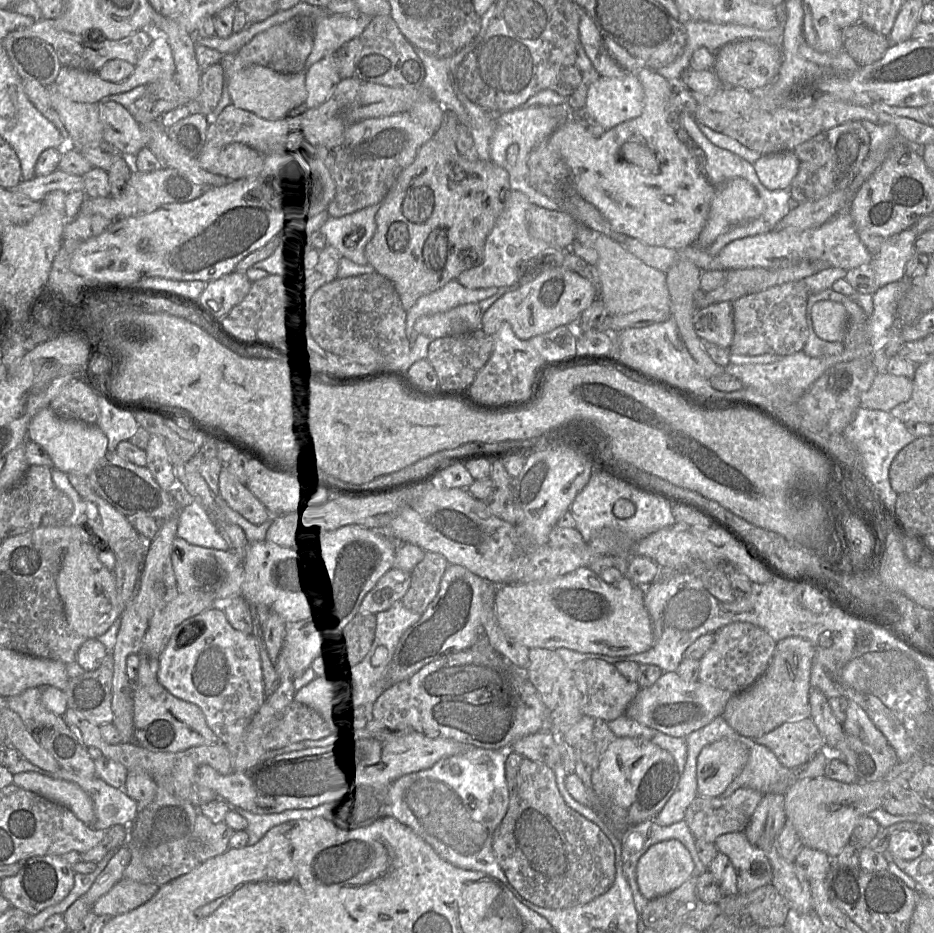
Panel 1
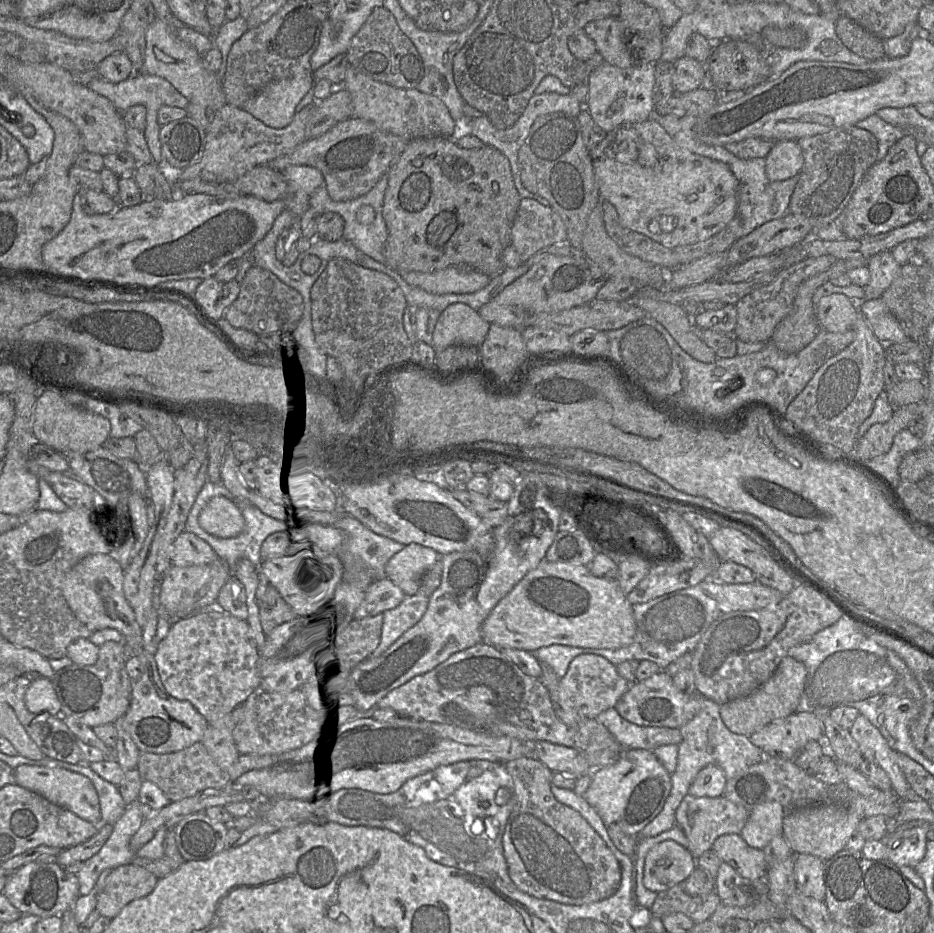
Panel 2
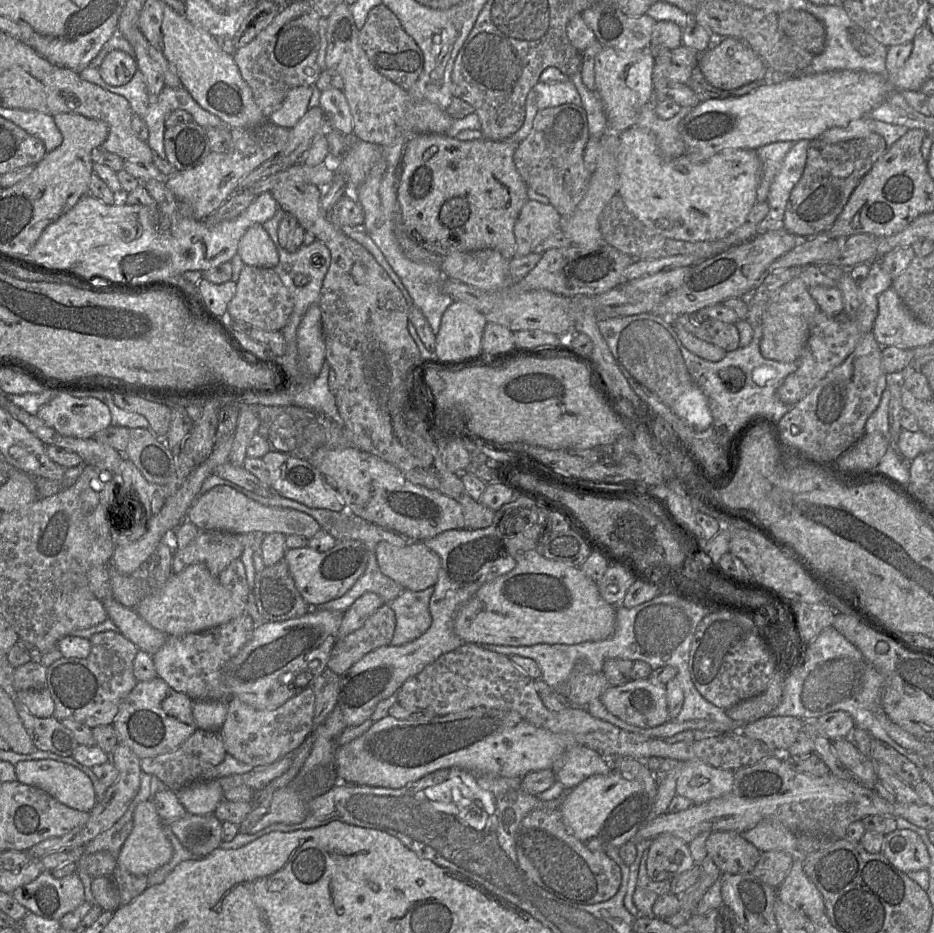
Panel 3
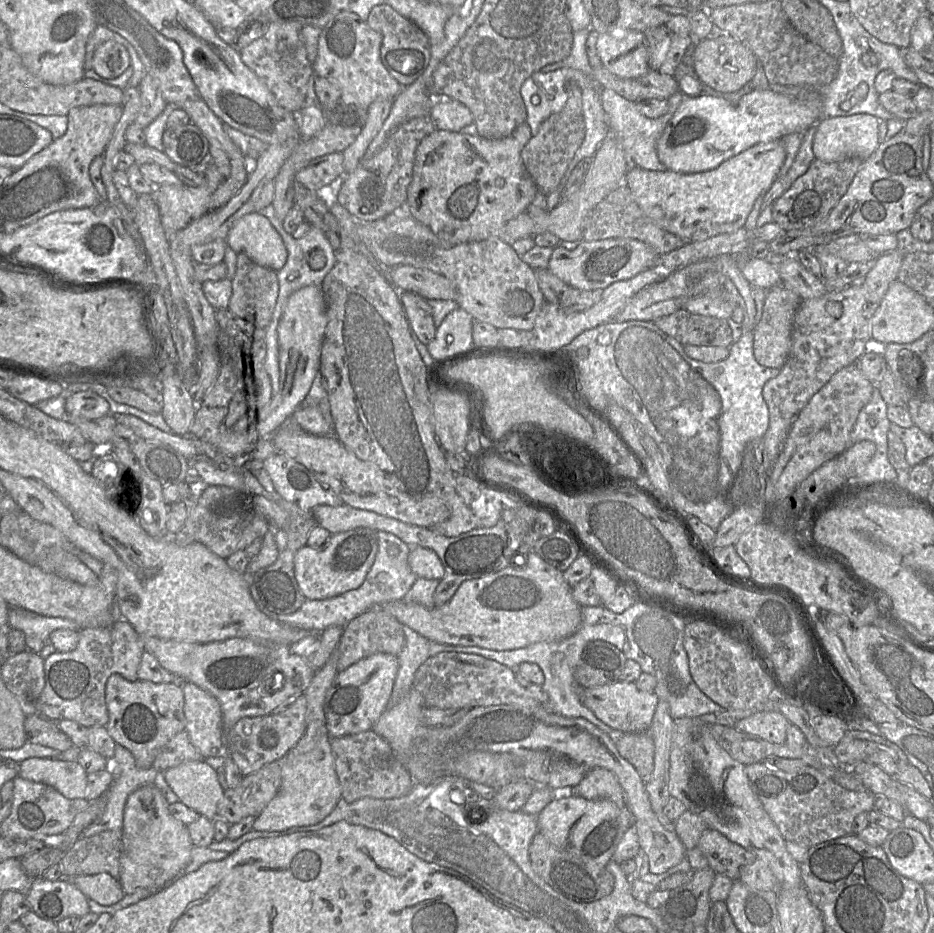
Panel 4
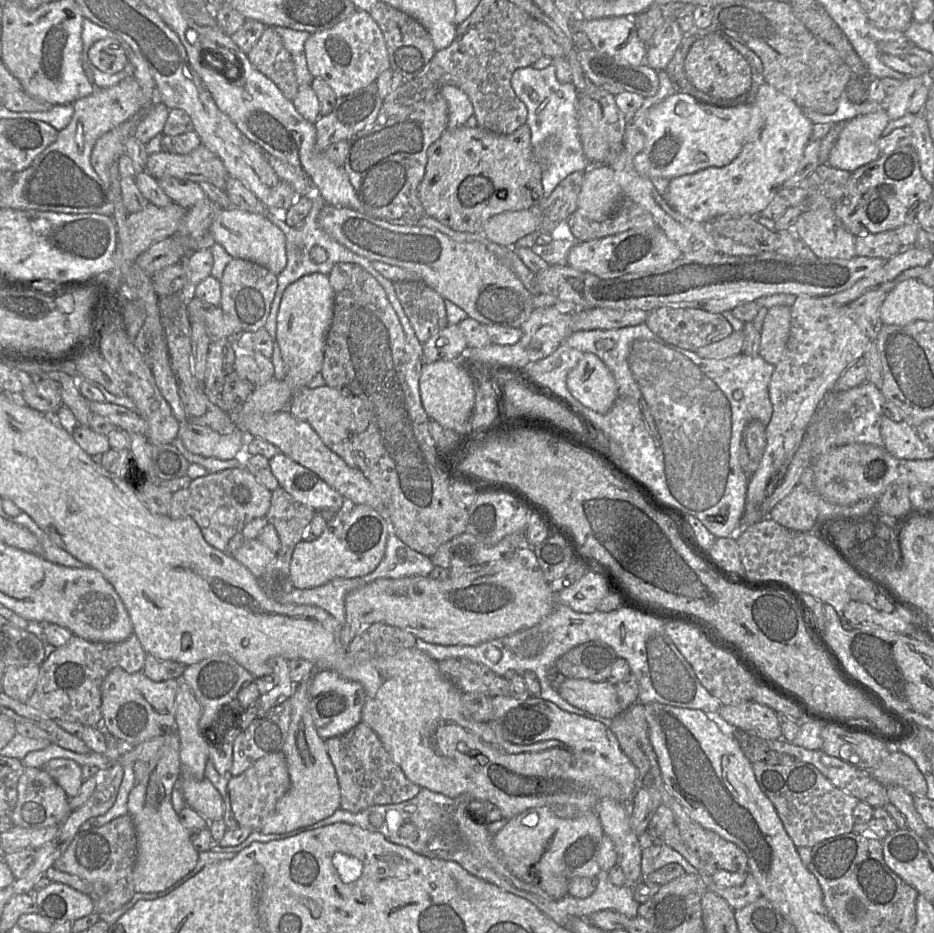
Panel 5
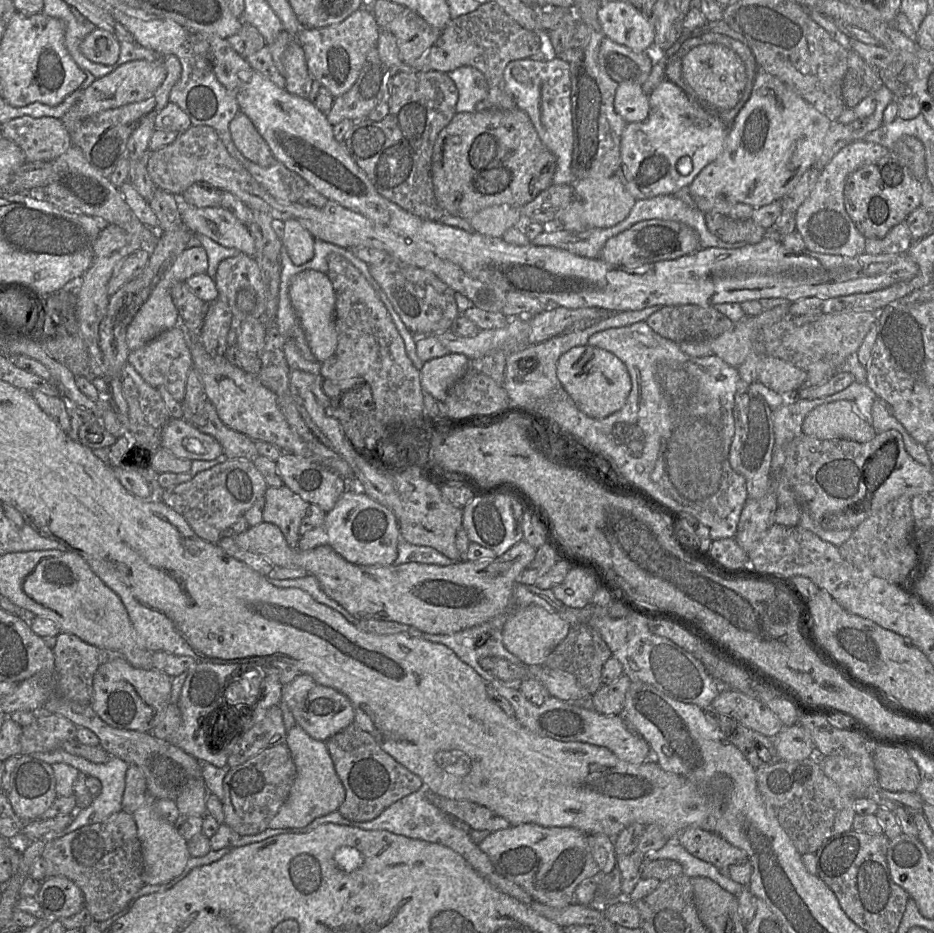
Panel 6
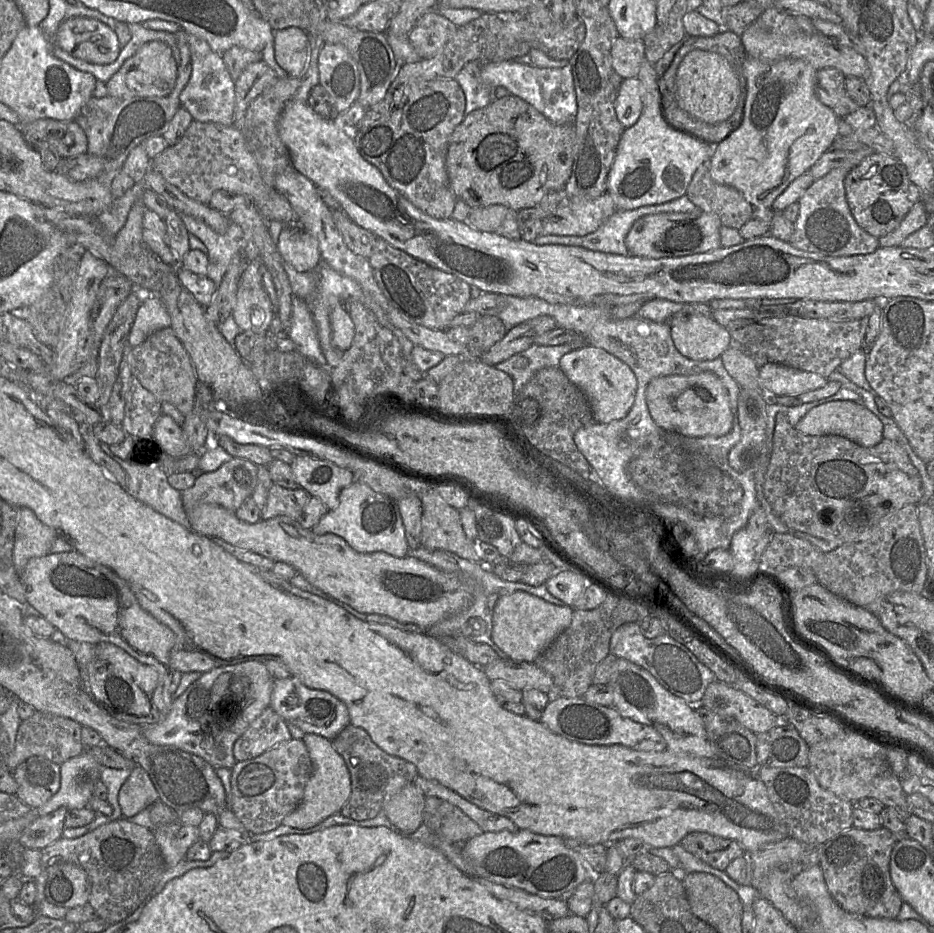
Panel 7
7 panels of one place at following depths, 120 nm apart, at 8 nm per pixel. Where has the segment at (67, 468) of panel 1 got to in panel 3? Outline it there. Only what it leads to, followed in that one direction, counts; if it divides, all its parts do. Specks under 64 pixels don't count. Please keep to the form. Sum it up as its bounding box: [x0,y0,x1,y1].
[36,393,111,438]

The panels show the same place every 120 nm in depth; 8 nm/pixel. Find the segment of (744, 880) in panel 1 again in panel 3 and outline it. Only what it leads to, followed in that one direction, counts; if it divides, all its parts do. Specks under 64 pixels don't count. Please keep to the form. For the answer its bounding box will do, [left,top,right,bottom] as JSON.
[705,831,761,873]

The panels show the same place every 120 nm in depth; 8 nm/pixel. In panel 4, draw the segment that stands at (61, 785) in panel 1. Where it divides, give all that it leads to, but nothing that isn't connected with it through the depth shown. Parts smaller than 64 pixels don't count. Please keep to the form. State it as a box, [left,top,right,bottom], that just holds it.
[17,758,87,799]

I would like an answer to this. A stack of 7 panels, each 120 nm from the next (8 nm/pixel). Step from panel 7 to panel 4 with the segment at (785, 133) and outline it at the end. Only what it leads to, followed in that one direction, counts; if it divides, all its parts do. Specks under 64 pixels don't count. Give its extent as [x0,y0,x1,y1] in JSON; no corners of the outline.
[625,140,786,243]

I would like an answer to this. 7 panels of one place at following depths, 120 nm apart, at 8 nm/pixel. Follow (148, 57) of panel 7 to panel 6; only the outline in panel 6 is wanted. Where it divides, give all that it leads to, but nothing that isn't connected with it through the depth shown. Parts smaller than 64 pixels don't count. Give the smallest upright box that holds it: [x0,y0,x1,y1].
[62,60,167,136]

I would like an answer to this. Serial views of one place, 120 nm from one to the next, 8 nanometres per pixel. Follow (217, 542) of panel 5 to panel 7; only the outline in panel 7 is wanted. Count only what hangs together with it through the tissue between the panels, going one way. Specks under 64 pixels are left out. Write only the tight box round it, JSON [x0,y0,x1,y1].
[181,458,258,512]

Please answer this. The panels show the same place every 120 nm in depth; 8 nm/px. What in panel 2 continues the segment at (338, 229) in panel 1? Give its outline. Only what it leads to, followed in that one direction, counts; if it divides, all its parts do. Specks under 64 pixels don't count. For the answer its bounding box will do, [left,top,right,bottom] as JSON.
[310,173,389,264]

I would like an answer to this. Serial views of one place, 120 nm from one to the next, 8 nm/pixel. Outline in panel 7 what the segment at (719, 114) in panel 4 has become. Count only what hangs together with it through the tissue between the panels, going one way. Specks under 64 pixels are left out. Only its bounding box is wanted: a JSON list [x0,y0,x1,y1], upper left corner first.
[606,59,713,210]

